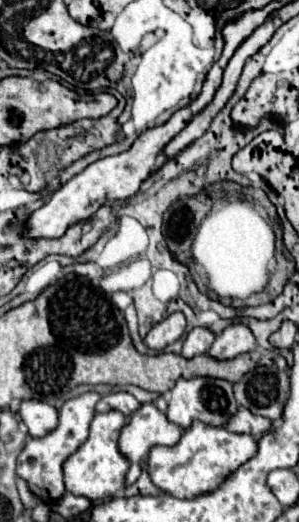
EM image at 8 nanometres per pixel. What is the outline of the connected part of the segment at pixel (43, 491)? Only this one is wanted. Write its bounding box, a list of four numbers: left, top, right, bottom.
[18,392,100,504]

